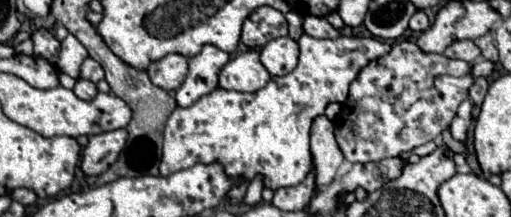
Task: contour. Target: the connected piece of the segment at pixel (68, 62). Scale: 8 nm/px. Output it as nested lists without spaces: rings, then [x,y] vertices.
[[[68,35],[62,41],[62,49],[60,49],[56,67],[58,67],[58,71],[78,79],[80,77],[80,65],[86,57],[88,57],[88,51],[84,49],[84,45],[74,35]]]

